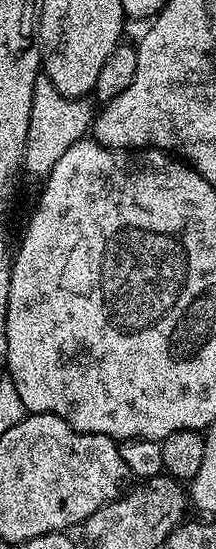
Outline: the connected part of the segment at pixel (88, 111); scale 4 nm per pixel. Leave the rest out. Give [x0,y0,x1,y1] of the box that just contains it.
[23,77,94,178]

